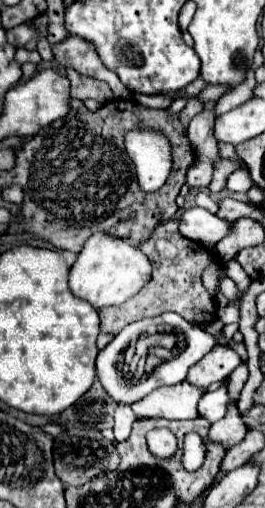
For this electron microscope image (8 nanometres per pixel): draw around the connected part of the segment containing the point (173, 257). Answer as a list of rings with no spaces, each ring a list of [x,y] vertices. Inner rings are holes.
[[[169,220],[167,224],[161,224],[159,228],[155,228],[151,240],[139,244],[139,248],[149,256],[149,260],[153,264],[153,276],[143,286],[143,290],[137,296],[133,296],[131,300],[127,300],[125,304],[107,306],[107,308],[99,310],[101,332],[115,336],[129,322],[135,322],[135,320],[141,320],[147,316],[159,316],[161,312],[167,312],[167,310],[181,314],[185,320],[189,320],[191,324],[197,324],[197,326],[217,320],[215,298],[203,286],[201,276],[207,266],[221,266],[219,256],[215,256],[203,244],[195,244],[193,240],[187,240],[185,236],[181,236],[179,220]]]

